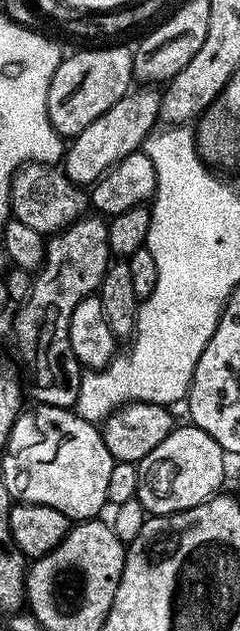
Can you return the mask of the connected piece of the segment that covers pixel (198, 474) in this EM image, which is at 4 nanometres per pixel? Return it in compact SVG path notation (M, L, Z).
M195 426L188 428L173 427L172 433L146 458L136 465L138 470L138 490L136 499L145 513L152 516L169 516L182 510L190 510L221 491L220 483L224 480L224 447L206 430Z

